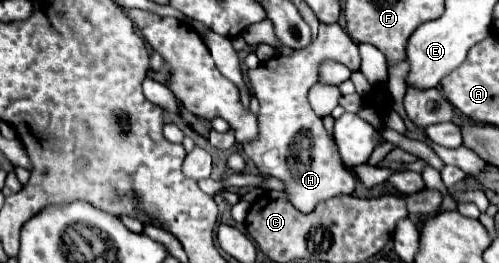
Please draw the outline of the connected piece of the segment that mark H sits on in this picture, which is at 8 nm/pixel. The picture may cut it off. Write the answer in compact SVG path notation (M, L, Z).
M321 24L317 40L307 48L295 50L291 56L275 56L247 72L249 88L257 96L261 108L257 114L259 136L245 142L243 152L263 176L279 178L285 184L283 192L287 200L291 200L303 214L313 212L315 204L323 200L353 194L357 186L357 176L343 164L333 136L325 132L321 118L313 112L307 100L311 86L317 82L319 64L329 58L345 64L351 72L361 68L359 48L339 24Z

